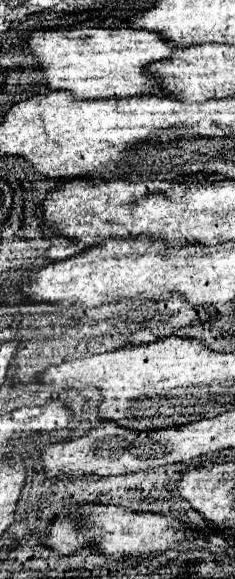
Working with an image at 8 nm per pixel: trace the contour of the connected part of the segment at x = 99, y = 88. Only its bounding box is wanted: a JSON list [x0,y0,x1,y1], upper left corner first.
[27,29,175,99]

